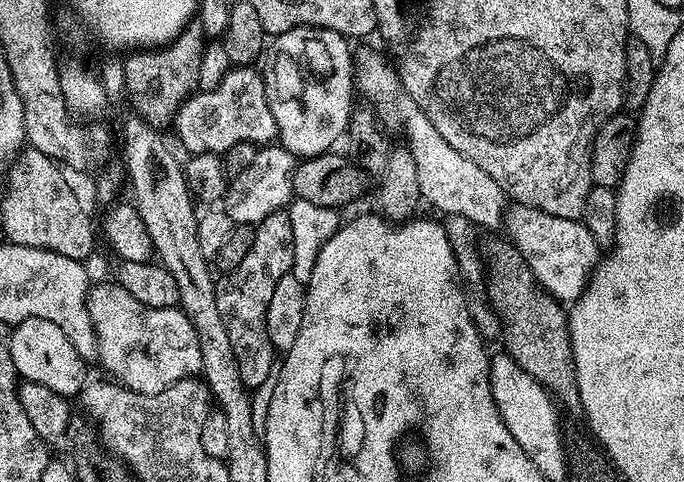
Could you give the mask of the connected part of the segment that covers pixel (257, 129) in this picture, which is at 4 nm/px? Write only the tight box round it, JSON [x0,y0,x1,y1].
[174,66,277,154]

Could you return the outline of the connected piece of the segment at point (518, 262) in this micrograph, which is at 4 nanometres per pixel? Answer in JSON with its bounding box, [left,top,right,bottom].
[482,239,583,413]

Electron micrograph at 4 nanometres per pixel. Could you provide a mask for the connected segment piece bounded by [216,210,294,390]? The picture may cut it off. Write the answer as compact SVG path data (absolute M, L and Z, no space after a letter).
M287 211L270 214L270 218L255 225L255 230L250 254L246 254L246 259L216 286L218 314L222 314L226 334L230 334L230 346L234 346L234 358L238 358L240 377L249 390L262 386L262 382L266 382L266 374L277 367L278 353L270 342L266 312L274 295L274 286L278 286L283 276L291 273L294 262L294 237Z

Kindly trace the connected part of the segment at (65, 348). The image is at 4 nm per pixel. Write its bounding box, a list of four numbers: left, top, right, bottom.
[10,318,86,397]

